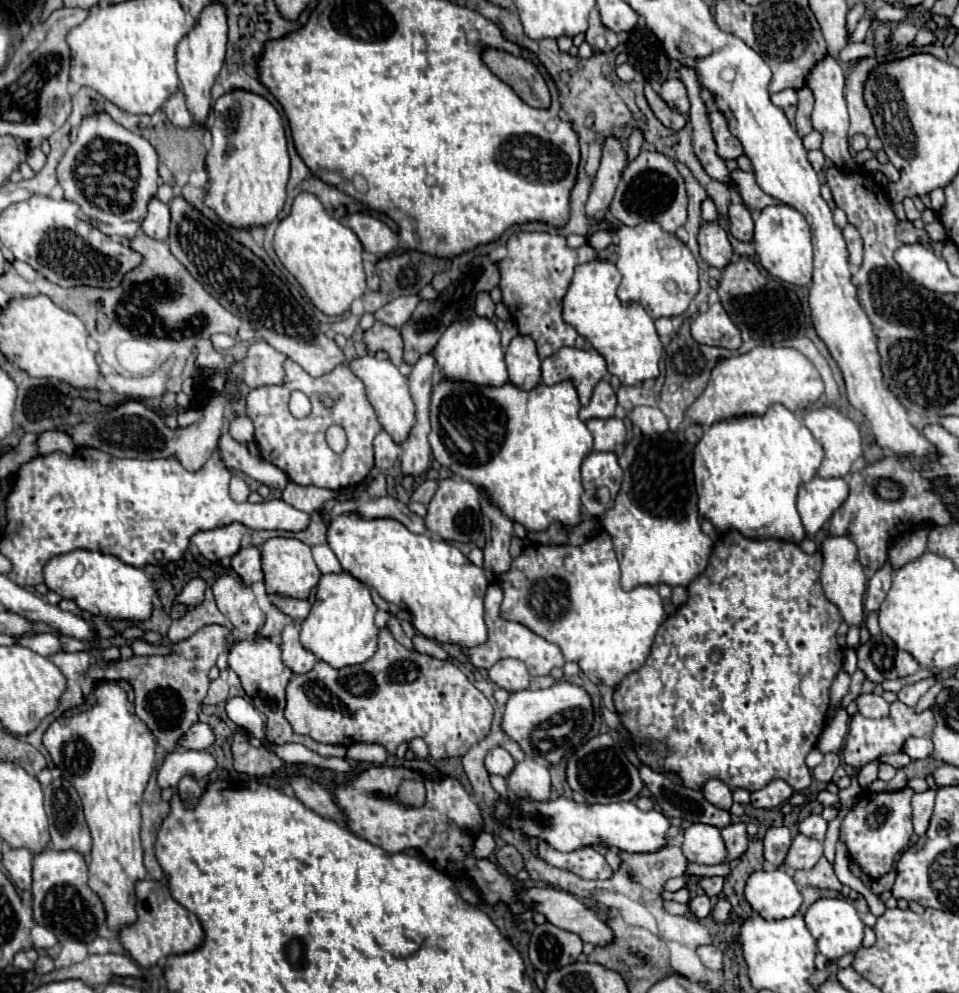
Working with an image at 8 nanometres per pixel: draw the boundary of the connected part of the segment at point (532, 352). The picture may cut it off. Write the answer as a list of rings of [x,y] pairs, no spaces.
[[[516,335],[510,341],[504,359],[510,383],[518,383],[522,391],[530,391],[530,387],[540,383],[540,359],[536,353],[536,343],[530,337]]]

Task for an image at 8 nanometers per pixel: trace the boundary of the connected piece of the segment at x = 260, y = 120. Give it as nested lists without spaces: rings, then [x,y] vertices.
[[[228,91],[214,101],[214,125],[210,123],[212,149],[206,157],[210,191],[204,203],[216,211],[216,215],[238,229],[248,229],[254,225],[268,225],[280,213],[286,199],[286,183],[290,175],[290,157],[286,151],[286,135],[280,113],[276,107],[252,91]]]

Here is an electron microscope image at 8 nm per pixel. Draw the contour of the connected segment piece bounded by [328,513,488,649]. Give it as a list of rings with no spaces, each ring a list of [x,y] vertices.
[[[344,513],[328,525],[328,545],[342,563],[342,567],[358,581],[374,587],[378,595],[390,603],[406,607],[412,615],[412,625],[424,637],[432,637],[438,643],[454,643],[466,649],[478,647],[488,639],[488,627],[484,623],[484,595],[488,589],[486,575],[480,567],[468,561],[462,551],[444,539],[430,539],[428,535],[416,535],[394,519],[360,519],[356,513]]]

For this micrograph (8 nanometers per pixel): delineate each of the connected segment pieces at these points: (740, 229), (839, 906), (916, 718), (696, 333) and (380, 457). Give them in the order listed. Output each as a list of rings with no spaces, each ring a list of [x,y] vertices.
[[[732,191],[732,203],[728,207],[728,221],[730,221],[730,233],[740,241],[752,241],[754,237],[754,221],[748,211],[748,207],[742,203],[740,195]]]
[[[818,899],[814,905],[808,907],[806,915],[806,927],[810,931],[810,935],[816,939],[818,951],[828,959],[828,961],[836,961],[838,957],[846,955],[846,953],[854,953],[860,945],[862,945],[862,937],[864,937],[864,923],[858,917],[858,911],[854,909],[854,905],[844,899]]]
[[[894,701],[890,705],[890,717],[884,719],[868,719],[862,717],[860,713],[856,713],[850,721],[850,729],[844,741],[844,761],[852,767],[864,767],[870,761],[878,759],[882,753],[896,753],[902,749],[904,739],[908,737],[930,737],[932,735],[932,727],[934,727],[934,719],[932,719],[932,711],[926,709],[924,713],[914,713],[914,707],[908,707],[900,701]]]
[[[720,303],[692,319],[692,337],[702,345],[720,345],[730,351],[740,347],[740,331],[734,327]]]
[[[380,431],[374,439],[374,453],[376,453],[376,469],[388,471],[402,455],[402,445],[394,443],[394,439],[386,435],[386,431]]]

